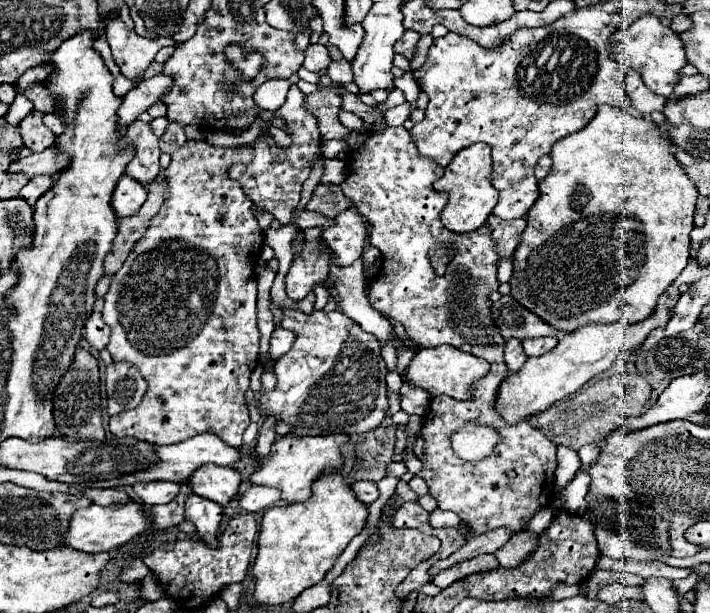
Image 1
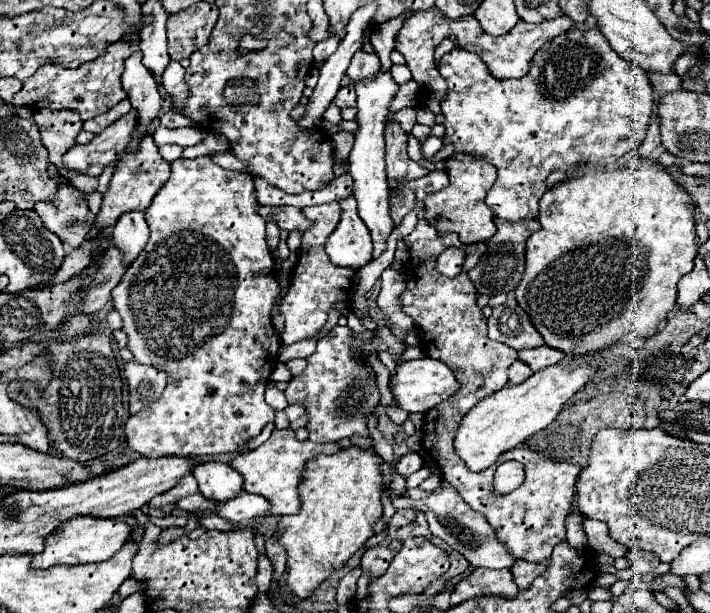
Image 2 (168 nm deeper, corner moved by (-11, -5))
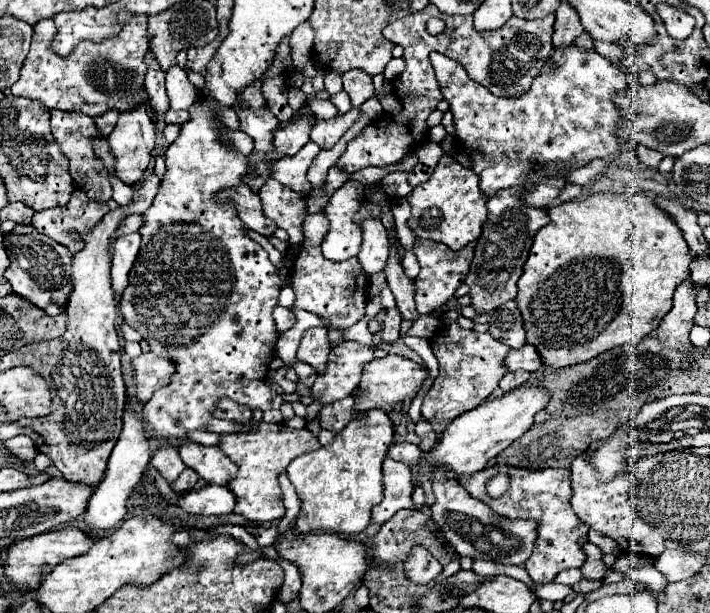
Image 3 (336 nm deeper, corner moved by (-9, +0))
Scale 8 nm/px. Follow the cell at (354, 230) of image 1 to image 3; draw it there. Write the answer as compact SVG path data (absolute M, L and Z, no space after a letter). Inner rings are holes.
M349 180L343 184L325 206L325 216L329 220L329 232L321 242L321 252L327 260L343 262L357 256L361 248L361 228L353 222L353 214L363 202L363 184Z

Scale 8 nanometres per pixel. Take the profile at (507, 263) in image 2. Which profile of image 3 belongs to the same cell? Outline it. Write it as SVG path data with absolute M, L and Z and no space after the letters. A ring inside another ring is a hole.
M517 188L499 190L493 198L487 202L487 220L483 224L483 234L477 240L475 246L475 258L471 262L471 270L465 278L465 284L469 286L471 306L477 314L493 312L495 308L503 306L509 300L515 300L517 296L517 280L523 272L523 264L529 256L529 248L533 244L535 234L549 224L547 208L531 208L523 204L515 196Z

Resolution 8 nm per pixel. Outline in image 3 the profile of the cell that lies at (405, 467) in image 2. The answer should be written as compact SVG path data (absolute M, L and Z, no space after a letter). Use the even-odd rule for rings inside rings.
M401 442L401 444L391 444L389 450L387 450L387 456L393 458L393 460L397 460L397 462L403 462L403 464L411 466L413 462L419 462L421 450L419 450L419 446L415 446L415 444Z

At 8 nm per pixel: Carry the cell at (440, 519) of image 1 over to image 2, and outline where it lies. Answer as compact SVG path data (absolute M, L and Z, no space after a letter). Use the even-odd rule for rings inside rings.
M441 483L439 489L435 489L425 501L413 501L413 509L421 509L427 515L429 529L433 535L441 537L447 545L451 545L455 551L465 555L465 559L473 567L487 567L487 569L503 569L513 565L513 557L505 551L505 547L495 539L495 533L487 519L479 515L477 511L471 511L467 503L459 497L459 493L449 487L447 483Z

